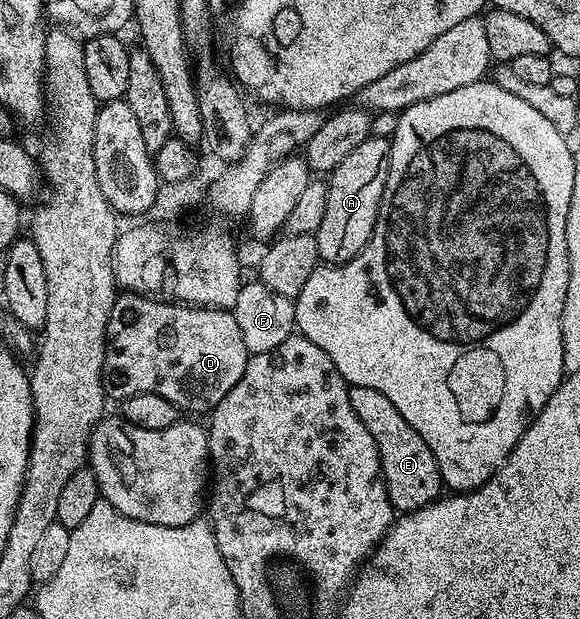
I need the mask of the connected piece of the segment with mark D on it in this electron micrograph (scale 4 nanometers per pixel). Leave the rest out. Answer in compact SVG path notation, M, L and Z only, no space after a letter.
M123 292L116 297L107 319L107 355L103 361L103 381L110 397L112 394L116 400L122 400L134 394L156 394L157 396L165 396L165 400L169 400L169 404L173 404L180 412L187 413L188 410L191 413L188 415L191 416L199 416L195 414L203 413L206 415L214 410L217 404L221 404L221 400L225 400L229 388L233 388L233 384L237 384L237 380L241 380L249 357L245 348L245 340L241 340L241 328L237 328L237 320L231 310L215 310L211 306L193 306L180 304L175 300L170 301L158 302L155 296L144 296L134 292Z

